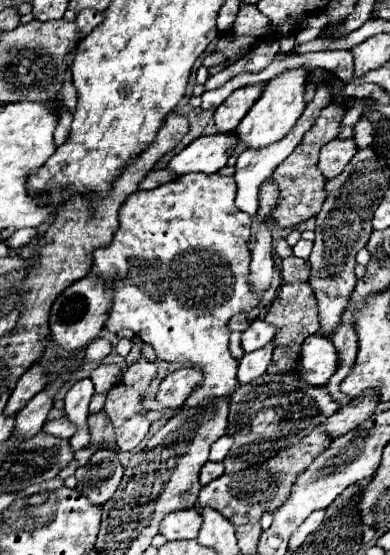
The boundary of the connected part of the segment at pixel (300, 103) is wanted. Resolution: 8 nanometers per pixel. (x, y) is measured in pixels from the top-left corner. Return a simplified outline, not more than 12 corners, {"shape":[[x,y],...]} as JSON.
{"shape":[[308,69],[270,79],[234,133],[248,149],[280,141],[306,107]]}

